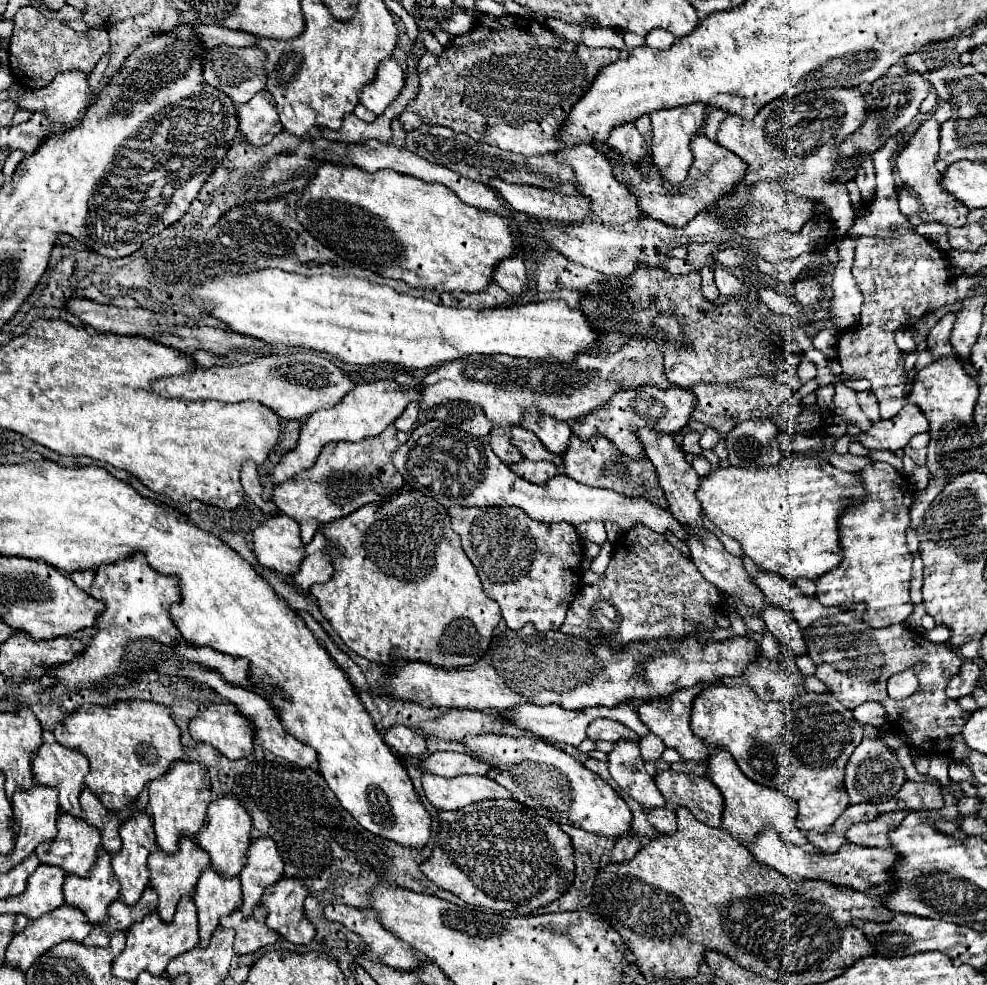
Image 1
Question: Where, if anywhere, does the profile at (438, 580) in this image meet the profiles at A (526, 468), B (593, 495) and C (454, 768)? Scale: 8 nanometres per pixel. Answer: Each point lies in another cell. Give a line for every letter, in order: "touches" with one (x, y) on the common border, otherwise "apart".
A: apart
B: touches (428, 496)
C: apart

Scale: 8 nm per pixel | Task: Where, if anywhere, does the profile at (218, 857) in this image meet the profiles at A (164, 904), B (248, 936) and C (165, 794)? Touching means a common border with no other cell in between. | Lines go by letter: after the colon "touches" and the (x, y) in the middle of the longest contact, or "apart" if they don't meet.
A: touches (204, 851)
B: apart
C: touches (204, 819)

